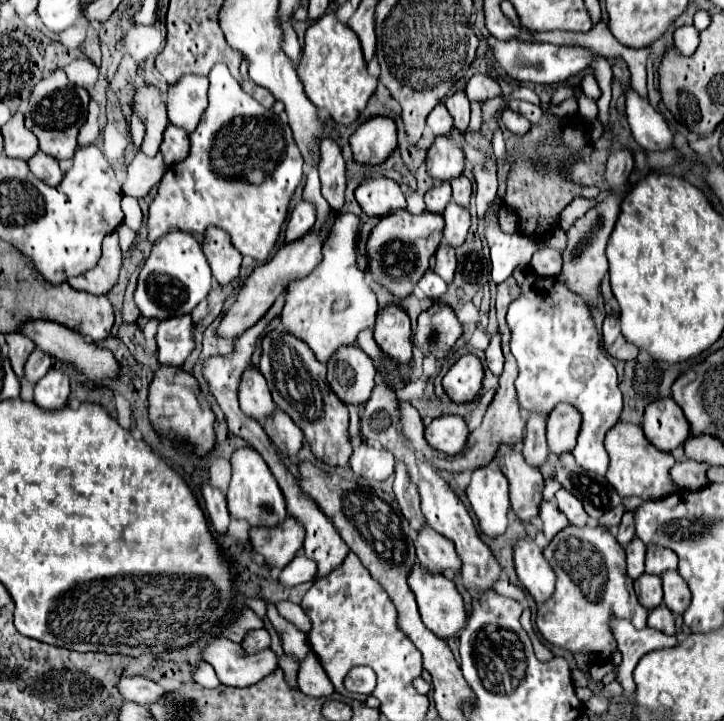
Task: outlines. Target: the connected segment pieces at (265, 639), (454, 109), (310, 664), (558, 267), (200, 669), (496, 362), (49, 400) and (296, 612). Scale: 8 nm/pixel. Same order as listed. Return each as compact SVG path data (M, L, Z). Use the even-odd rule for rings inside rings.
M254 629L254 631L246 633L246 637L240 645L246 653L258 653L264 647L270 647L270 635L266 629Z
M456 91L446 99L446 107L450 109L450 115L454 119L454 127L460 133L466 133L468 121L470 121L470 101L466 99L464 91Z
M308 651L298 671L298 687L302 693L312 697L330 697L334 693L334 685L330 683L320 659L314 651Z
M535 253L530 261L530 267L538 273L538 275L558 275L562 271L562 254L560 255L543 255Z
M202 661L202 663L198 663L198 665L194 667L192 679L194 679L196 683L202 683L204 687L216 687L216 685L218 685L216 671L214 671L214 667L212 667L210 663L206 663L206 661Z
M494 333L490 339L490 345L486 349L486 363L488 369L494 375L502 373L502 365L504 365L504 355L502 355L502 347L500 347L500 333Z
M52 369L46 373L34 387L34 403L44 411L56 411L66 405L70 393L68 375L60 369Z
M280 601L280 603L276 603L276 609L278 609L278 613L282 613L288 621L292 621L300 631L304 631L304 633L310 631L310 617L302 611L300 605L290 603L290 601Z

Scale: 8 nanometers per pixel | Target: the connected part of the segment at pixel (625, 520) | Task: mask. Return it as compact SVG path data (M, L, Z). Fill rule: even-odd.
M624 513L624 517L622 517L622 523L620 523L620 527L618 527L618 535L616 535L616 539L618 539L618 543L624 547L624 545L628 545L632 539L634 539L634 517L632 517L632 513Z

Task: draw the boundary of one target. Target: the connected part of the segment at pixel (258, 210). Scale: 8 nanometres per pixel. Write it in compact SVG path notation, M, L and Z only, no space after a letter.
M224 63L214 65L208 79L210 103L198 127L190 133L190 155L174 167L168 167L158 185L158 193L148 209L147 239L154 243L170 229L202 235L208 227L214 225L230 235L230 243L242 255L264 263L276 245L282 223L286 221L290 197L302 181L304 159L294 143L290 127L282 123L272 109L262 107L254 97L244 93Z

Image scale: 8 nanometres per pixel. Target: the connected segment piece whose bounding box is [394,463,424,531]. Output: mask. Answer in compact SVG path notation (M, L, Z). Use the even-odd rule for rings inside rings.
M398 463L394 471L394 495L396 495L398 507L408 517L410 527L414 531L420 531L424 527L424 517L422 517L420 503L418 503L418 491L410 483L406 467L402 467L402 463Z

